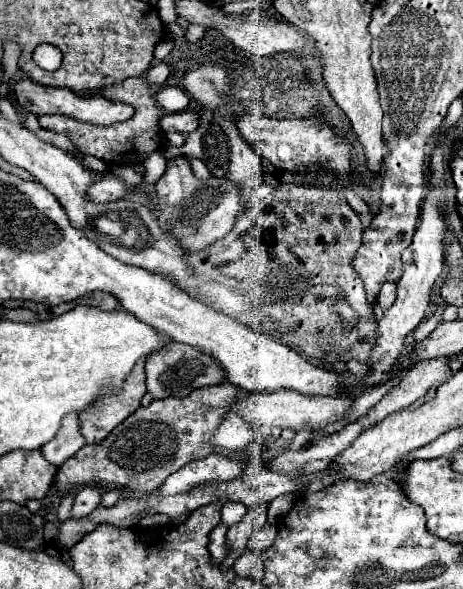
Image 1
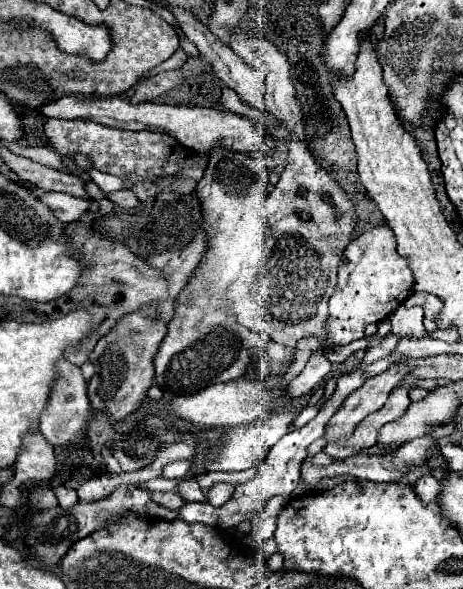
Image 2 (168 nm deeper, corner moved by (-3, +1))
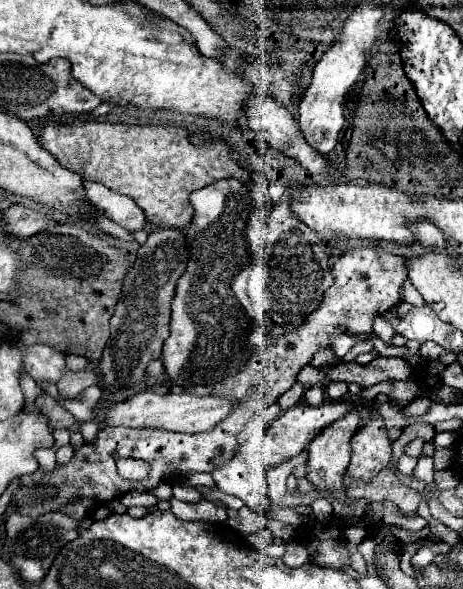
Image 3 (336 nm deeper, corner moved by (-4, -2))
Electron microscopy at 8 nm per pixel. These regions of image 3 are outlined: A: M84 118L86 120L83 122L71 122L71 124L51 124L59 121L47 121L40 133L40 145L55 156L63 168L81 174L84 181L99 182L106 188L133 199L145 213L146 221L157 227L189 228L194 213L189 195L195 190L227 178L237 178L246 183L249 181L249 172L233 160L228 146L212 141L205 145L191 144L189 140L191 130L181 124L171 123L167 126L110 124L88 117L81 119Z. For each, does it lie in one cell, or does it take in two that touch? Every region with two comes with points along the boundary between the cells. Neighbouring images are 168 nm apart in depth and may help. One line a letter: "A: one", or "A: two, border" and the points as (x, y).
A: one

